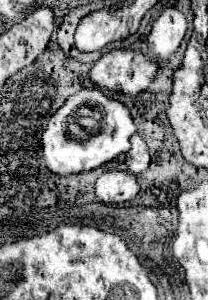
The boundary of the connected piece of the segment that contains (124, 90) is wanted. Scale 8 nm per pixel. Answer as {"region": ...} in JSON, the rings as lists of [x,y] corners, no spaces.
{"region":[[[113,49],[87,73],[87,79],[107,95],[139,95],[149,87],[157,71],[155,59],[139,51]]]}

